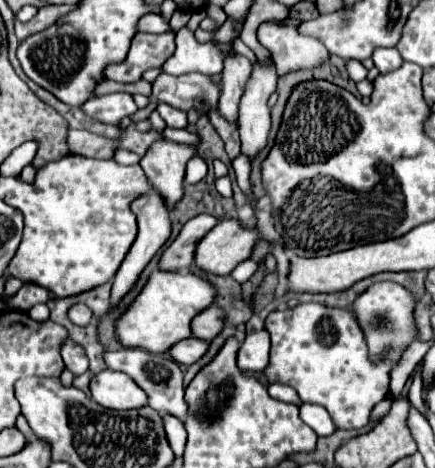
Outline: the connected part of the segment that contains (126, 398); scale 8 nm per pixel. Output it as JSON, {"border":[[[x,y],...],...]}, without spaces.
{"border":[[[104,369],[90,381],[90,395],[106,409],[138,409],[146,403],[146,393],[126,375]]]}

